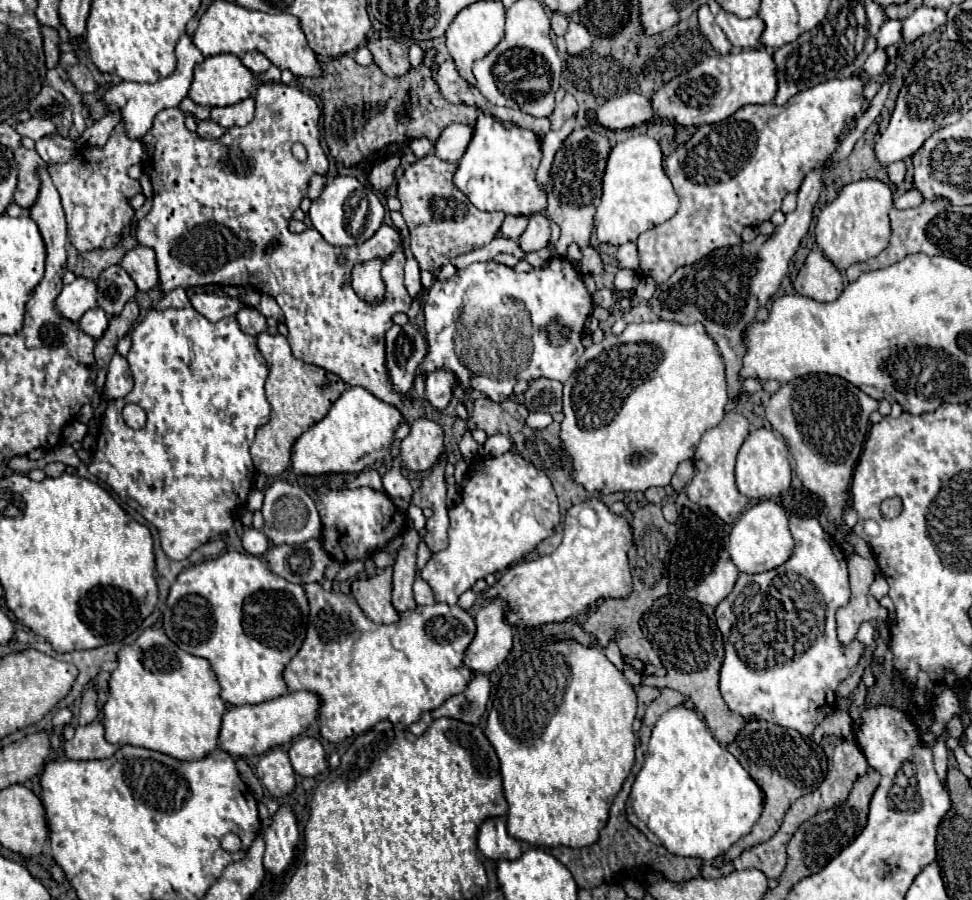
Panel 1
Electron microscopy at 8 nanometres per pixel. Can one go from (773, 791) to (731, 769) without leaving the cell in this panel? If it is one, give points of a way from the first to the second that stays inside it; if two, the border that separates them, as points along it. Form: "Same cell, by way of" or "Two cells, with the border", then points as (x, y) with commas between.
Two cells, with the border (742, 837), (752, 831), (756, 821), (761, 817), (764, 808), (764, 796), (760, 786), (750, 777), (750, 774), (740, 765), (738, 759), (727, 748)

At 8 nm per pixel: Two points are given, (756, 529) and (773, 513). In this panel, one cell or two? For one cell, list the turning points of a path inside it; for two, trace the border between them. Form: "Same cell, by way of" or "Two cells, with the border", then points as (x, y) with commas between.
Same cell, by way of (766, 524)

